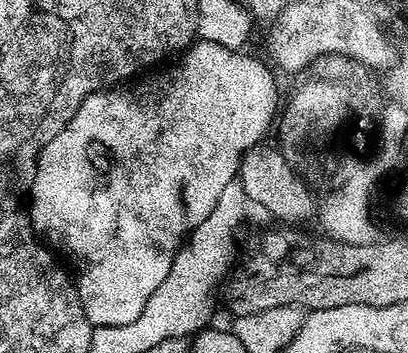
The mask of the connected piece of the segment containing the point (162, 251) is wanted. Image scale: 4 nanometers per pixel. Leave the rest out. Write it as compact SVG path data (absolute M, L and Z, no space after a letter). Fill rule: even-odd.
M212 41L194 42L193 46L184 52L180 60L182 63L174 69L173 76L169 80L153 79L150 83L141 83L138 87L131 88L130 91L102 89L94 95L88 95L83 105L79 105L75 117L71 117L69 124L57 136L55 140L57 151L46 149L41 152L37 160L31 202L27 207L29 217L33 221L34 228L42 236L46 235L44 236L46 240L54 239L55 242L62 243L75 258L85 262L85 272L82 273L81 279L76 280L76 285L77 292L81 294L83 309L94 327L127 325L135 321L139 313L143 313L147 301L151 301L151 293L155 293L155 289L163 285L167 273L171 273L171 265L175 261L177 250L200 223L207 221L211 209L215 209L219 197L223 197L223 189L227 189L227 185L231 185L238 178L241 158L264 140L261 138L268 133L272 123L274 126L275 116L279 111L277 83L273 80L272 73L259 60L243 54L240 50L233 50Z

